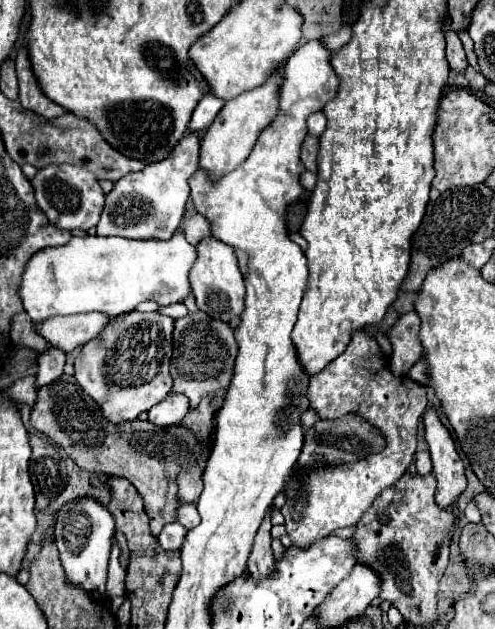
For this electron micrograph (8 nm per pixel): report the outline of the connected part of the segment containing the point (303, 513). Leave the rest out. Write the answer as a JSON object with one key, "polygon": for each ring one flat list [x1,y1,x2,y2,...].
{"polygon":[[358,331,358,333,360,335,356,335,356,339,352,339,348,343,348,349,340,357,336,357,320,373,312,375,310,387,308,387,310,403,312,403,312,409,316,409,322,419,342,417,342,415,352,413,352,411,362,415,364,419,368,419,374,427,378,427,384,433,384,437,388,439,388,447,380,455,372,455,364,461,358,461,358,463,352,463,352,465,346,465,346,467,326,467,326,471,310,471,310,475,306,475,306,479,298,479,298,467,294,469,294,481,290,481,290,487,286,487,288,499,282,507,282,515,286,519,284,525,286,525,286,531,292,539,292,545,296,545,300,549,306,549,314,541,332,535,336,529,352,527,354,523,358,523,362,519,362,515,372,507,374,499,386,487,392,487,406,473,408,465,412,463,414,451,416,451,418,423,420,423,420,417,422,417,422,413,426,411,426,405,428,405,426,387,414,383,408,377,396,377,390,371,390,367,386,365,386,359,384,359,382,349,378,347,376,339,364,335,362,331]]}

